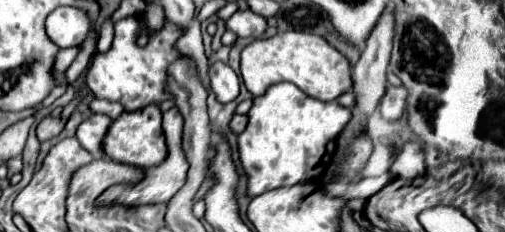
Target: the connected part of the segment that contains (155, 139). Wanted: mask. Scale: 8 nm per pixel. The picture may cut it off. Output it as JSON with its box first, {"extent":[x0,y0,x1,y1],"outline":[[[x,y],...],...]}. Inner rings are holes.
{"extent":[103,106,167,168],"outline":[[[147,106],[143,110],[123,112],[117,120],[113,120],[113,124],[109,126],[107,138],[103,142],[103,152],[105,152],[105,156],[109,156],[117,162],[139,166],[139,168],[159,166],[159,162],[165,162],[167,142],[165,142],[163,130],[161,130],[161,110],[159,110],[159,106]]]}

